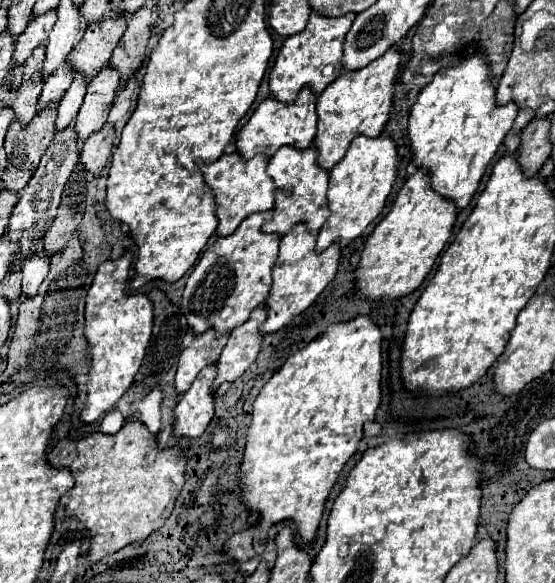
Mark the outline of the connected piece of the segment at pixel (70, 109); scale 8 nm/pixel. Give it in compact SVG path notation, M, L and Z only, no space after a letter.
M74 78L74 82L70 84L70 88L66 90L64 98L60 100L58 104L58 116L56 116L56 134L64 132L74 120L76 120L76 114L80 110L80 102L84 98L84 90L88 86L88 80L84 78Z

